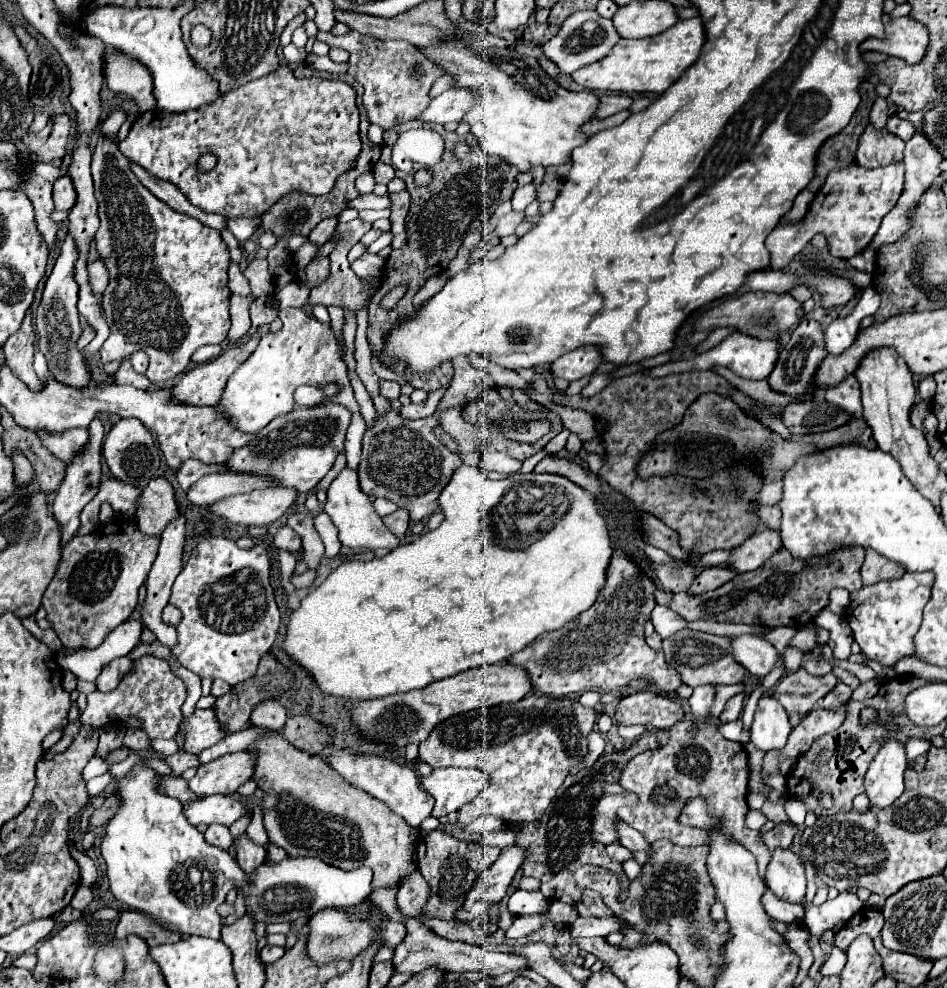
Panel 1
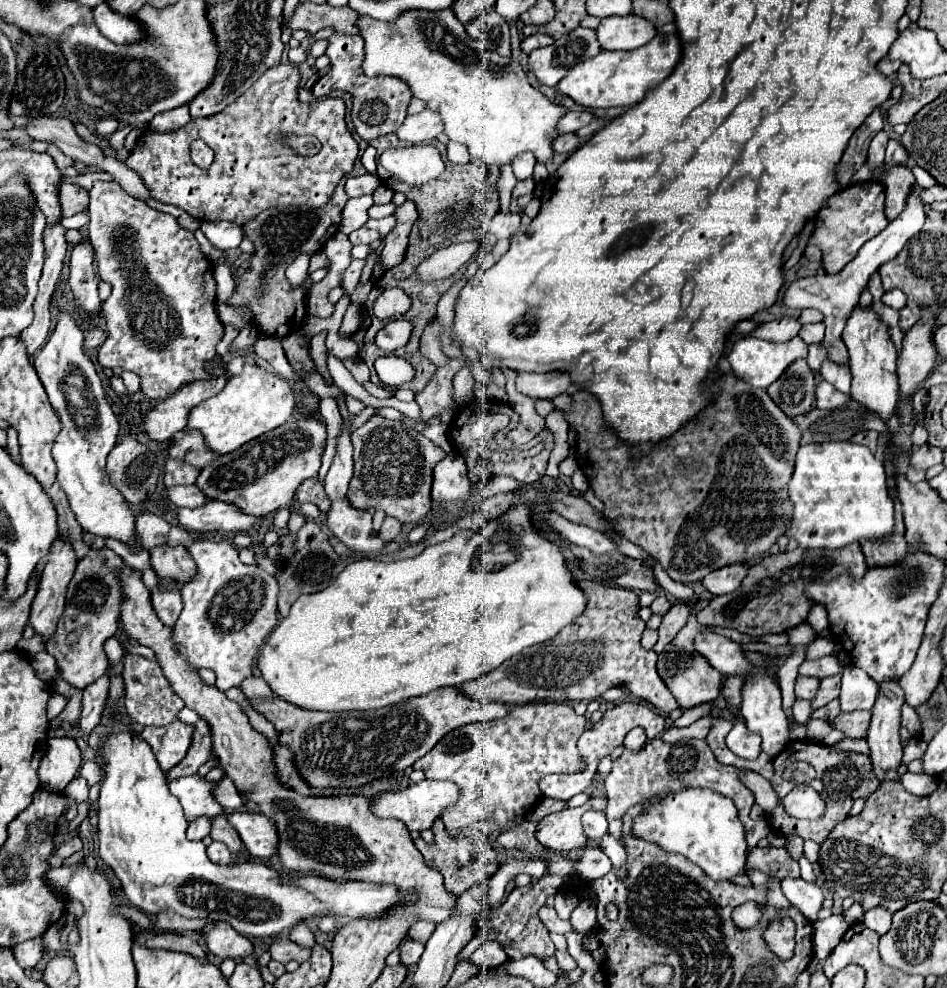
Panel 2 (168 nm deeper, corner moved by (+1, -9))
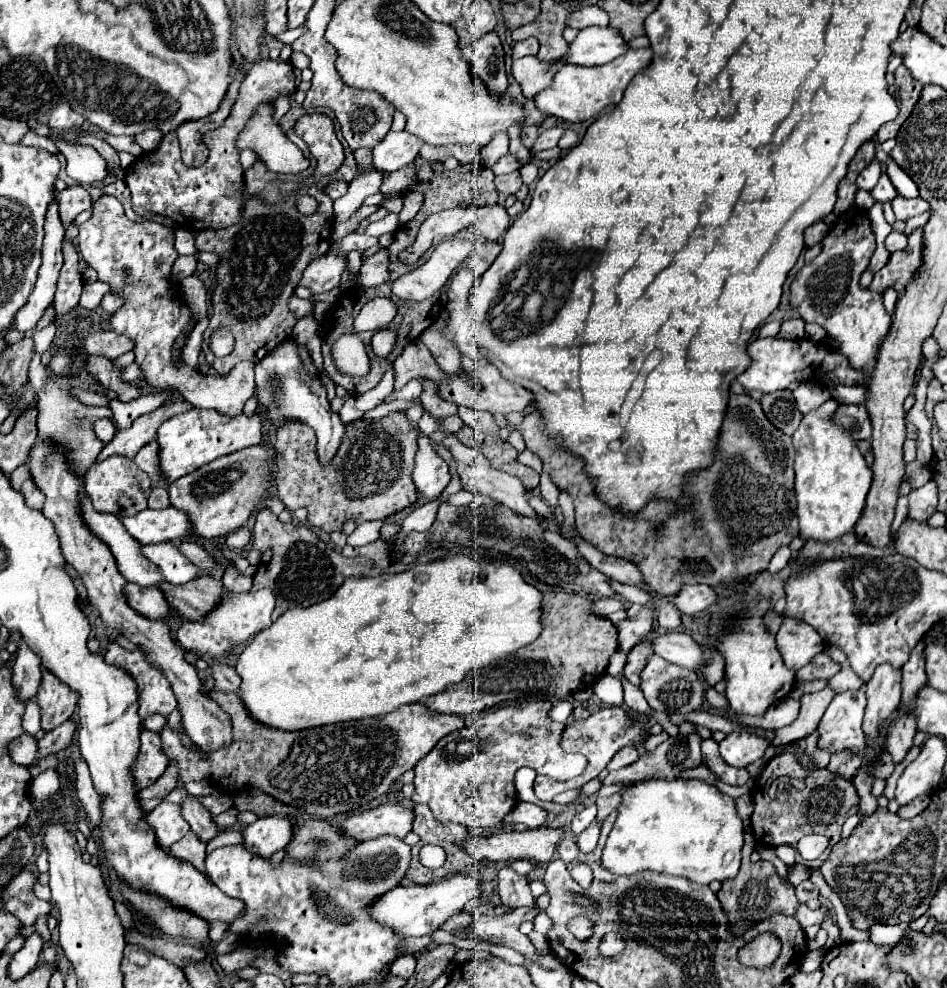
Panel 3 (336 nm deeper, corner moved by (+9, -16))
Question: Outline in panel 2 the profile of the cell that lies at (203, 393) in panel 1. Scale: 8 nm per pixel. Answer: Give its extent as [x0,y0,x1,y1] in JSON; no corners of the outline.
[143,369,231,441]

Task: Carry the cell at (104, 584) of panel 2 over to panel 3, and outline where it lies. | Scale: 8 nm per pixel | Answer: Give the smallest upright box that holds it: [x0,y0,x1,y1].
[35,670,77,732]

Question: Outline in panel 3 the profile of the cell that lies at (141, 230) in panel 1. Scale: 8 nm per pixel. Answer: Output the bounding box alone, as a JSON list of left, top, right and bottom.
[79,196,253,416]

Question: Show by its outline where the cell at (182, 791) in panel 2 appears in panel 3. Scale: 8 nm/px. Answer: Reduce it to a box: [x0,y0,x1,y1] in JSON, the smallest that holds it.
[147,802,189,848]

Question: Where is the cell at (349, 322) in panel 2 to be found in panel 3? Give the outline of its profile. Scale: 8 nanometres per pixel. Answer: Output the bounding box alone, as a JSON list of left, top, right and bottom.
[393,340,449,388]

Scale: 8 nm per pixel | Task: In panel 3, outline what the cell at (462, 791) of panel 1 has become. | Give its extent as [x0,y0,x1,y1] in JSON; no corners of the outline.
[337,804,413,840]

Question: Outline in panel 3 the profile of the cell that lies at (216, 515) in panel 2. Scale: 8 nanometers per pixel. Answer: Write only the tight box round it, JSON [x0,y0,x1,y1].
[121,506,189,544]

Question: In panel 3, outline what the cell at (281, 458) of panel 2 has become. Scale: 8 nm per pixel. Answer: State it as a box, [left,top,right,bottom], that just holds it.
[167,446,275,538]

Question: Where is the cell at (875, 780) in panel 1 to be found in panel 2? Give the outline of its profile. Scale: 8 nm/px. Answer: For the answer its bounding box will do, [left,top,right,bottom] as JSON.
[867,681,905,783]

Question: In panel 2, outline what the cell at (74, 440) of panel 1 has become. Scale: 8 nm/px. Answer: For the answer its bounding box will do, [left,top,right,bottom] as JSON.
[33,309,135,543]

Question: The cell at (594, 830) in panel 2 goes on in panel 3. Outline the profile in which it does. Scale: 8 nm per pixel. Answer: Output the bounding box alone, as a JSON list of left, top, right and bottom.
[571,806,597,834]

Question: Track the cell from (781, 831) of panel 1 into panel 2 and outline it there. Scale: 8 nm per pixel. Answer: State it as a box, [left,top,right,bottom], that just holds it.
[747,847,799,877]

